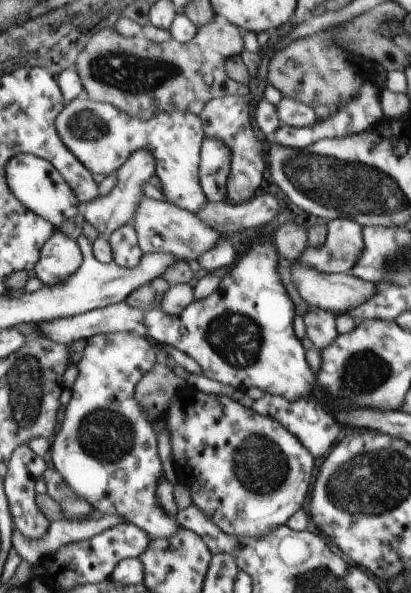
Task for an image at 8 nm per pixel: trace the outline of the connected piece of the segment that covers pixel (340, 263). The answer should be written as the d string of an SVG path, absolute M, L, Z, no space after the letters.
M337 218L326 225L325 240L316 249L305 249L296 260L322 274L344 273L362 256L362 225L353 219Z

